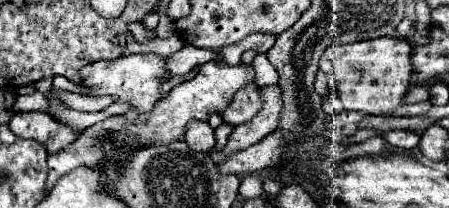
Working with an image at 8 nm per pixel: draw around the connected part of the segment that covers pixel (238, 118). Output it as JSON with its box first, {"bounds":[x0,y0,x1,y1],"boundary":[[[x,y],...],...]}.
{"bounds":[222,83,262,125],"boundary":[[[250,83],[250,87],[242,87],[242,91],[238,91],[238,95],[234,95],[228,111],[222,113],[224,121],[230,125],[242,125],[246,121],[250,121],[262,107],[262,99],[260,99],[260,91],[254,83]]]}

